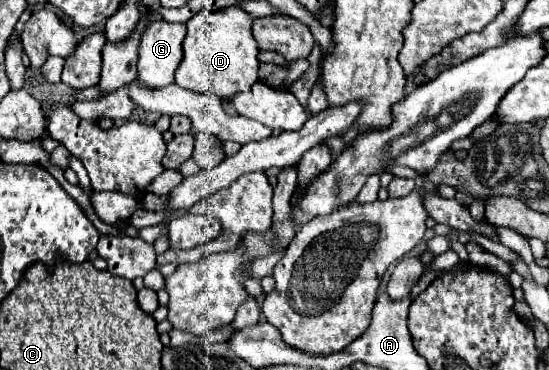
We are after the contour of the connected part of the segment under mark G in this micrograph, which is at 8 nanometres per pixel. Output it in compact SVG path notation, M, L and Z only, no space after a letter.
M152 22L140 36L138 76L140 86L164 88L174 82L174 72L182 62L182 40L186 26L176 22Z

